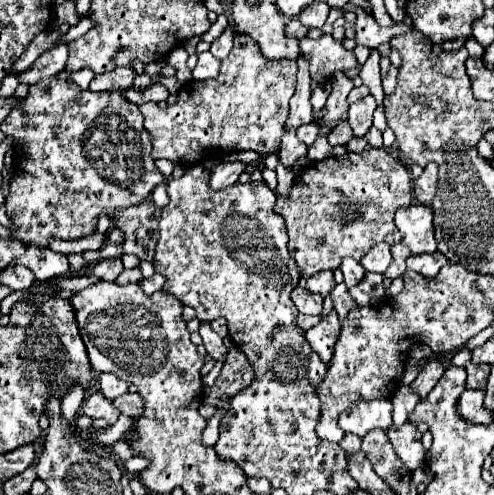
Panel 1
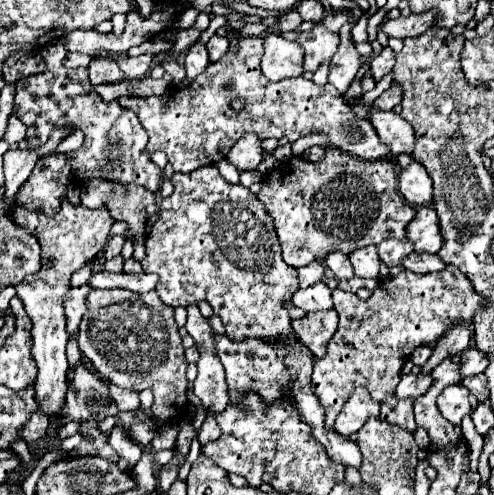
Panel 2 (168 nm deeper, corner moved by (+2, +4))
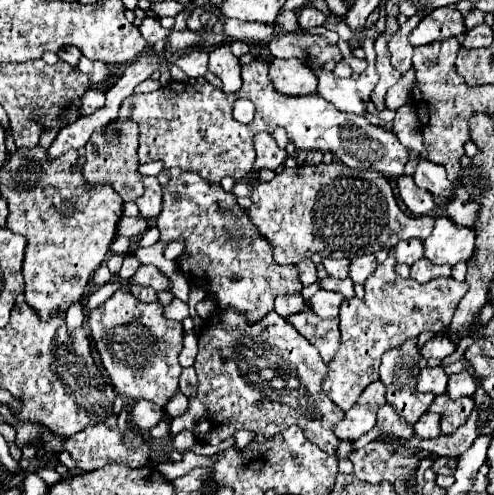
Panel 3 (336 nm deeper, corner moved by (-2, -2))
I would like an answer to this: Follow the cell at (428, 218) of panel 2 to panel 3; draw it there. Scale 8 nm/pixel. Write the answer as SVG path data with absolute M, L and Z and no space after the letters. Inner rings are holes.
M436 218L432 234L424 240L424 256L434 264L458 264L472 258L476 232L454 224L450 218Z

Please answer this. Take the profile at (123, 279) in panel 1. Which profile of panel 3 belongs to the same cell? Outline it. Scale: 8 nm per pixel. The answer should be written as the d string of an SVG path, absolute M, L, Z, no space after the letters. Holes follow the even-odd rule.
M140 266L140 270L134 274L132 282L142 284L142 286L152 286L156 292L164 292L164 290L172 288L170 280L156 266Z

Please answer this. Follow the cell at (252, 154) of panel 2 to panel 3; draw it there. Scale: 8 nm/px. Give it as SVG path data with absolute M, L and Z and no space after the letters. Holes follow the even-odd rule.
M258 132L254 136L254 148L256 148L256 162L254 162L254 172L258 172L260 168L268 168L268 170L276 170L280 164L286 162L288 152L284 148L280 148L274 140L272 134L264 134Z

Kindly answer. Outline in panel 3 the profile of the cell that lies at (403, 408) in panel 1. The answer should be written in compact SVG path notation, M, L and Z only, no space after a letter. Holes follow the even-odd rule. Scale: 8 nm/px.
M442 366L436 368L424 368L420 372L420 380L418 380L418 390L420 392L432 392L432 394L444 394L448 384L448 376L444 372Z

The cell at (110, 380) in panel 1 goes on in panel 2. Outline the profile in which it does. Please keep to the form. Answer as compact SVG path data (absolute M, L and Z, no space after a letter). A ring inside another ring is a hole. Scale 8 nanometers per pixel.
M108 384L108 390L110 390L110 396L114 398L114 402L118 404L118 408L120 408L122 412L130 412L130 410L140 408L140 398L138 398L138 392L118 388L116 384Z

